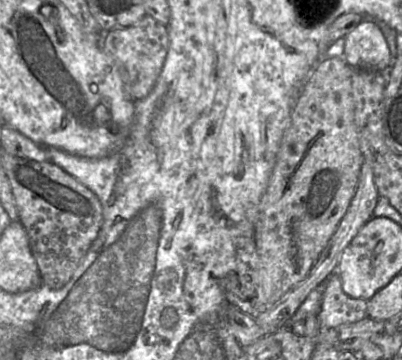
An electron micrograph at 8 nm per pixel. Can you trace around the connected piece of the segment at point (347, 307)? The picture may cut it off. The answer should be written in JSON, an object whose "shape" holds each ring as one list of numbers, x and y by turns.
{"shape":[[333,273,324,285,322,306,317,314,319,330,321,332,369,318,367,309,367,301,348,296,342,289,340,276]]}

